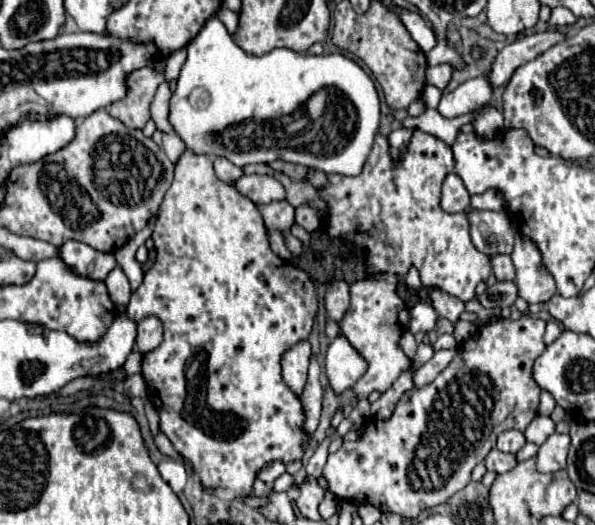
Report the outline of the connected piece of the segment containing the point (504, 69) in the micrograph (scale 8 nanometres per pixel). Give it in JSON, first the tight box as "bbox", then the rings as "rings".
{"bbox":[487,32,563,88],"rings":[[[545,32],[545,34],[529,34],[529,36],[517,38],[515,42],[507,44],[497,54],[497,58],[495,58],[495,62],[487,74],[489,86],[491,88],[505,86],[509,82],[509,78],[513,76],[513,72],[521,64],[527,64],[529,60],[543,54],[545,50],[549,50],[553,44],[557,44],[561,40],[563,40],[561,32]]]}

